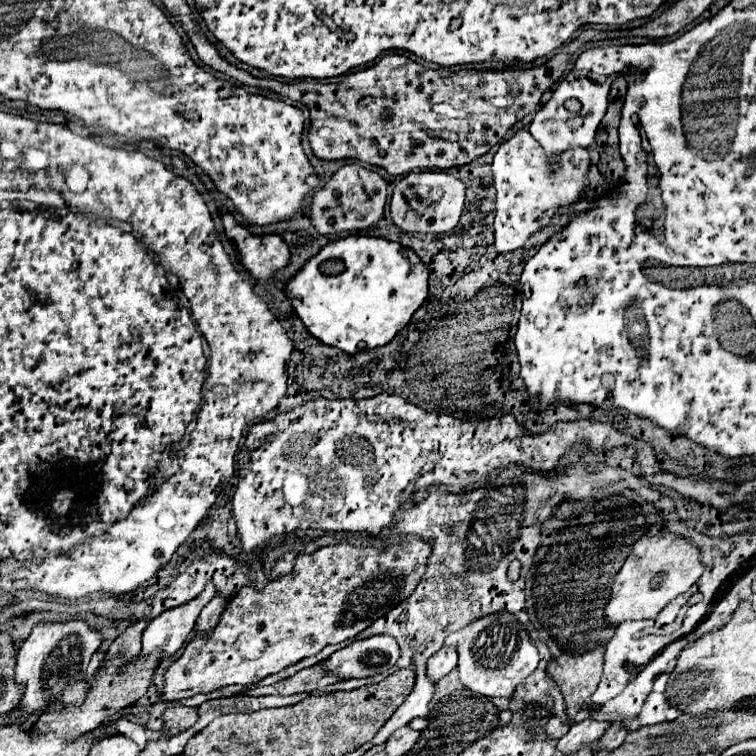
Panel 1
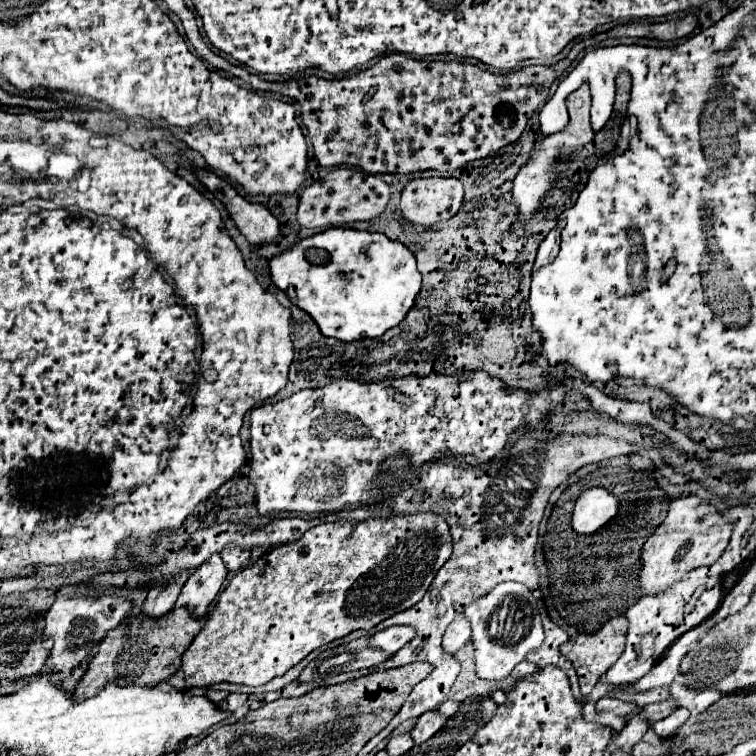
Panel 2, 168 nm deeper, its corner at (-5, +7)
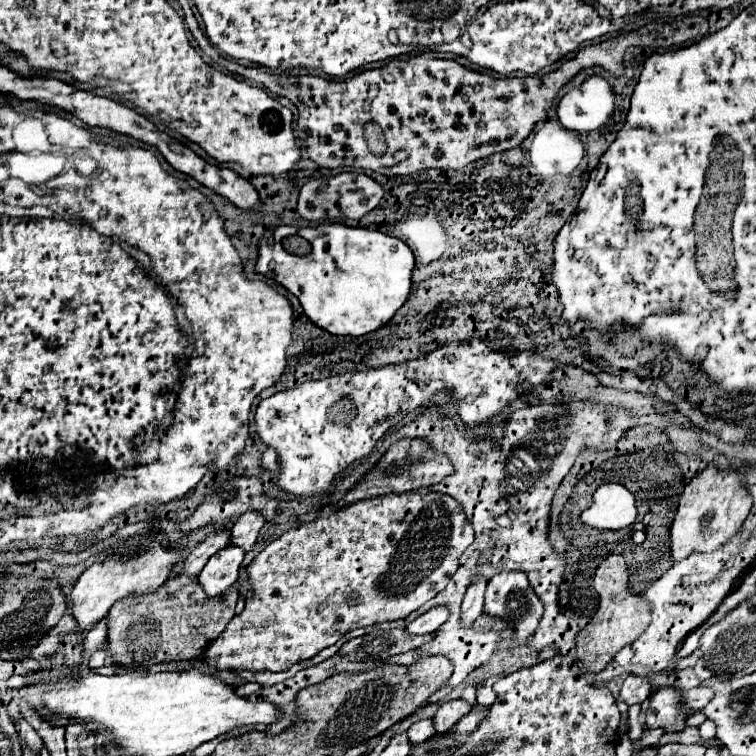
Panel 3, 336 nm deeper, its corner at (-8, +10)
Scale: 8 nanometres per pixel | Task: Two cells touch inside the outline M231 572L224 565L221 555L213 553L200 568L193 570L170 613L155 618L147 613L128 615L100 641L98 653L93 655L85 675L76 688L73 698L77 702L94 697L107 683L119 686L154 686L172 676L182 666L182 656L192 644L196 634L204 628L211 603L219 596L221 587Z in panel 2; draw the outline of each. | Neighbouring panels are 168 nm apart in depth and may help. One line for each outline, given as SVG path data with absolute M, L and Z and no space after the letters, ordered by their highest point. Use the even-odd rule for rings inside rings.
M213 553L200 568L193 570L175 603L175 608L185 606L193 616L203 616L219 596L221 587L231 572L221 555Z
M185 606L173 608L164 617L155 618L147 613L128 615L100 641L98 653L93 655L85 675L76 688L73 698L77 702L94 697L107 683L119 686L154 686L172 676L182 666L182 656L192 644L196 634L204 628L209 615L193 616Z

